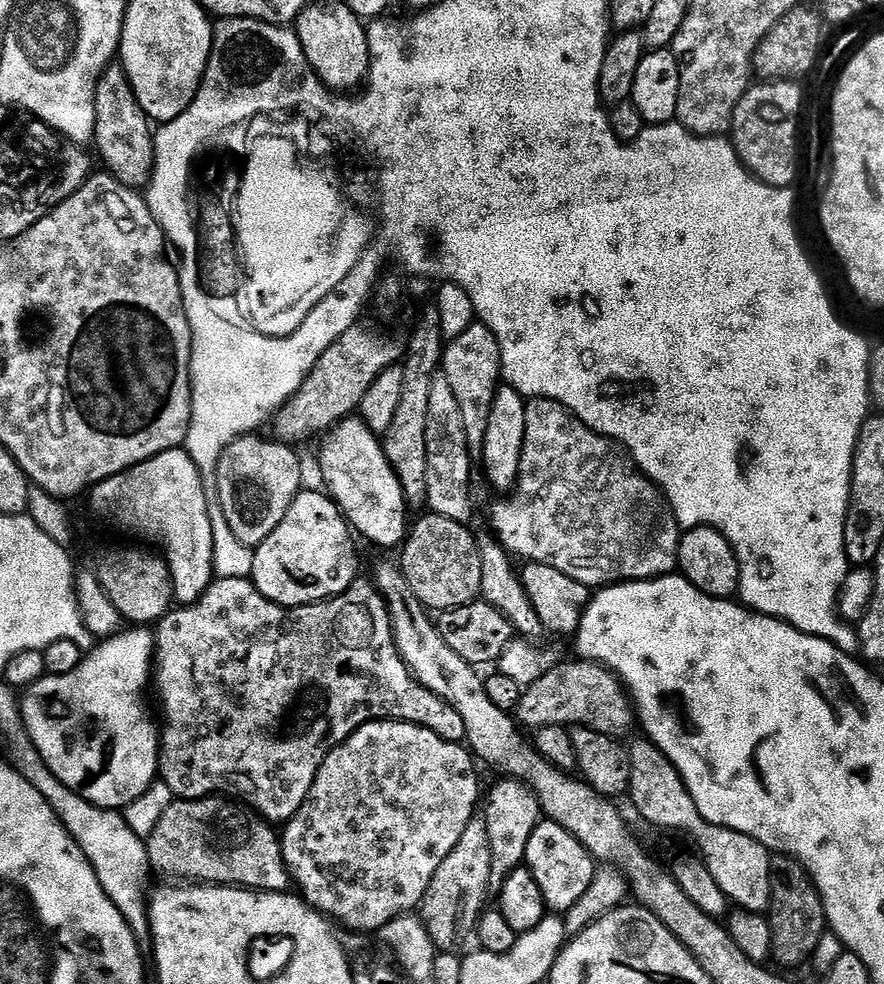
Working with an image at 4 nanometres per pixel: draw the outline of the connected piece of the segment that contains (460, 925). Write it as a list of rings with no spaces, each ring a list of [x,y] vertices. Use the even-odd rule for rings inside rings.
[[[473,818],[466,826],[458,846],[454,846],[446,862],[438,866],[438,874],[434,874],[424,895],[422,919],[440,952],[460,954],[469,947],[468,939],[472,940],[477,935],[480,917],[486,911],[488,887],[492,880],[492,846],[488,826],[483,819]]]

